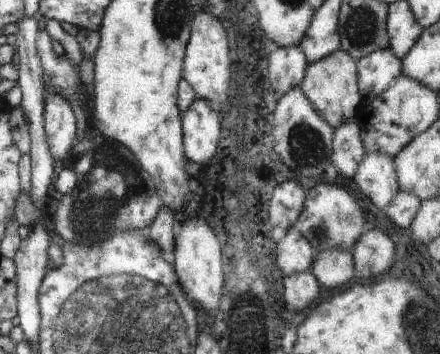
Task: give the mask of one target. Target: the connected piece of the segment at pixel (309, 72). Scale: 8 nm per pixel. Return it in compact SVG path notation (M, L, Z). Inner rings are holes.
M335 51L320 61L308 64L299 87L317 114L334 130L357 119L357 109L362 96L358 89L356 62L345 51Z

